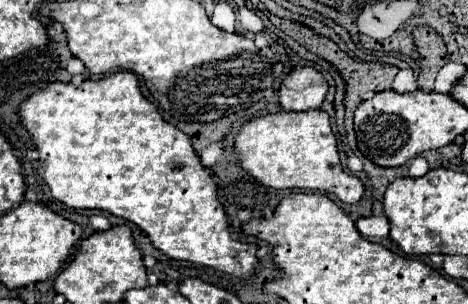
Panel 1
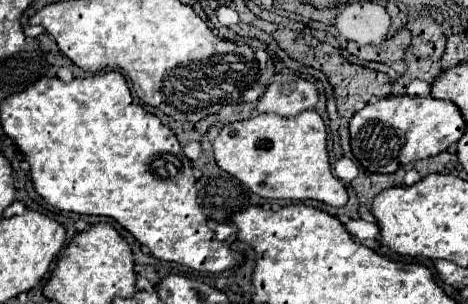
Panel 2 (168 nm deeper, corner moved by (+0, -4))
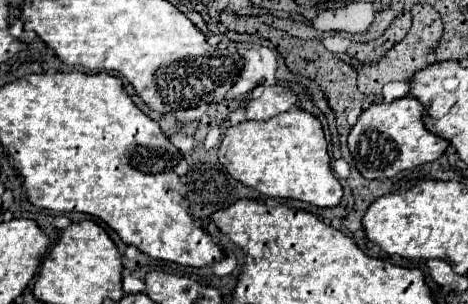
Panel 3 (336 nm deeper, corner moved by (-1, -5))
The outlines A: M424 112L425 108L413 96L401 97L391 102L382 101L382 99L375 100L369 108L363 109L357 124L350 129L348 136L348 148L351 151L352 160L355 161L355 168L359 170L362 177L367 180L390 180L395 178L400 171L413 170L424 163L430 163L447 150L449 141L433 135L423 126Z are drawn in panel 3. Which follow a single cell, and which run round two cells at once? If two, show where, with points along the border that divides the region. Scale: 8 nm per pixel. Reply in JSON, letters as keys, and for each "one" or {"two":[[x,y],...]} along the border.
{"A":"one"}

